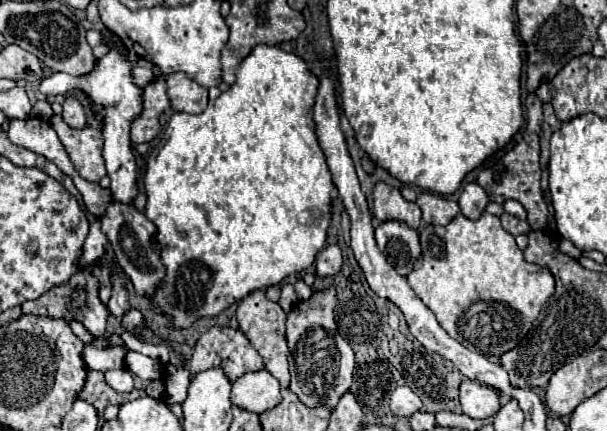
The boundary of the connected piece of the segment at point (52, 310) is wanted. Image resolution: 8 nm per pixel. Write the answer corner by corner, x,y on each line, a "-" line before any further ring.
86,270
74,274
66,286
56,286
56,288
48,290
44,296
40,296
38,300
28,300
28,302
24,302
24,304
22,304
22,314
64,318
66,322
78,320
80,324
86,326
86,330
88,330
92,336
104,338
104,334
106,334
108,310
106,310
106,306
98,300
98,280
96,280
90,272
86,272

